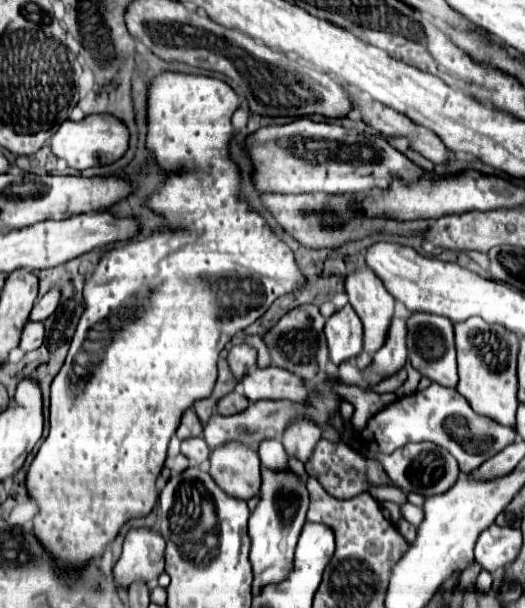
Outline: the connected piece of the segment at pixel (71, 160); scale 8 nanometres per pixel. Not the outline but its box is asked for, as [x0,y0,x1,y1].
[50,115,130,171]

